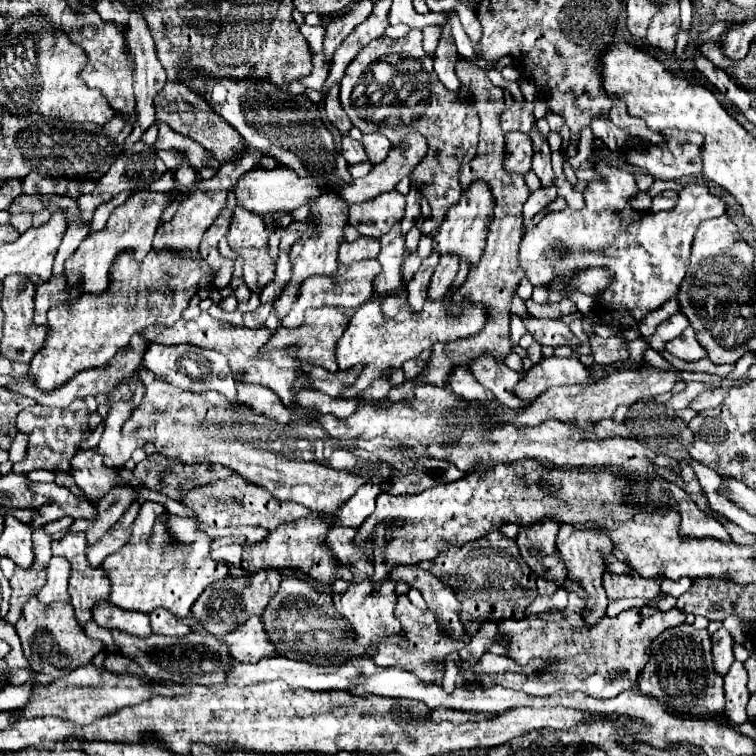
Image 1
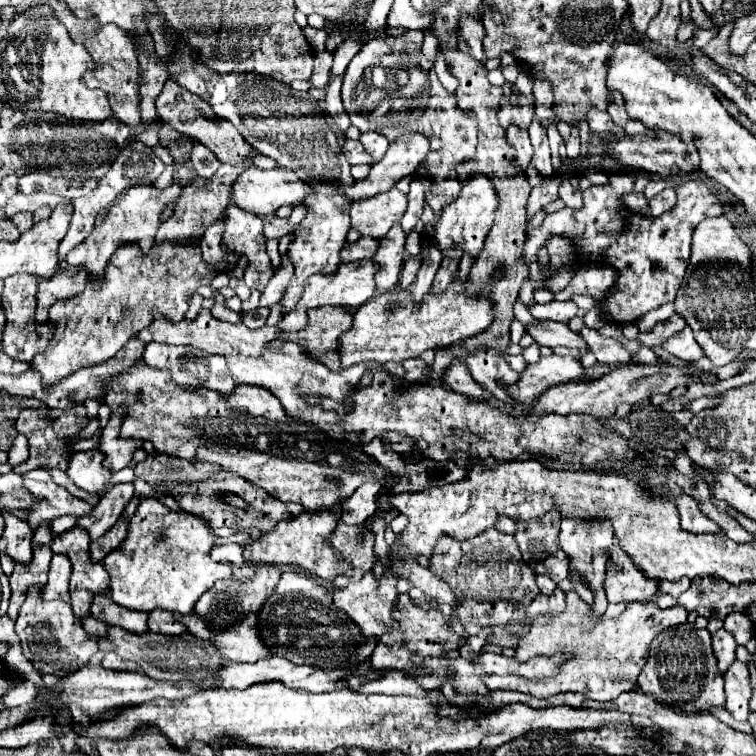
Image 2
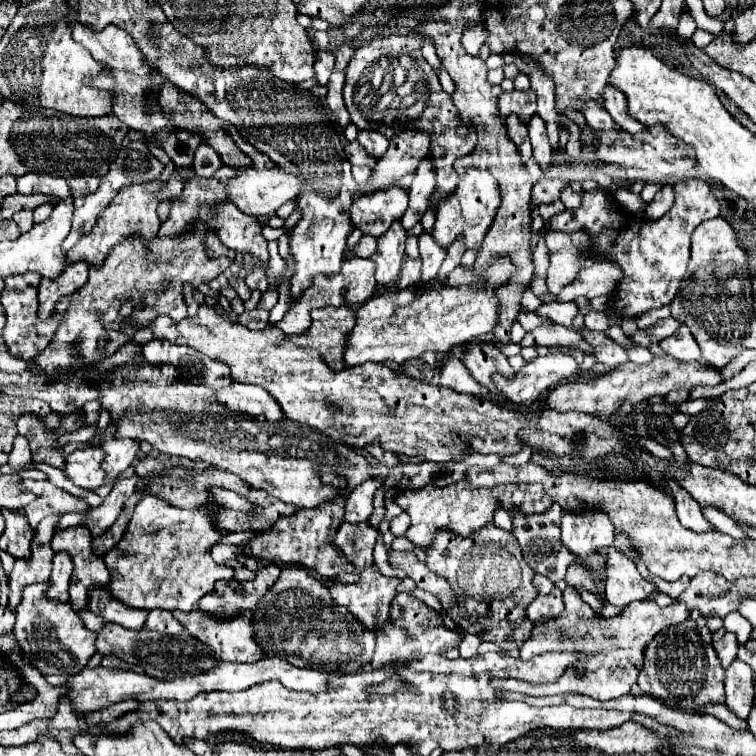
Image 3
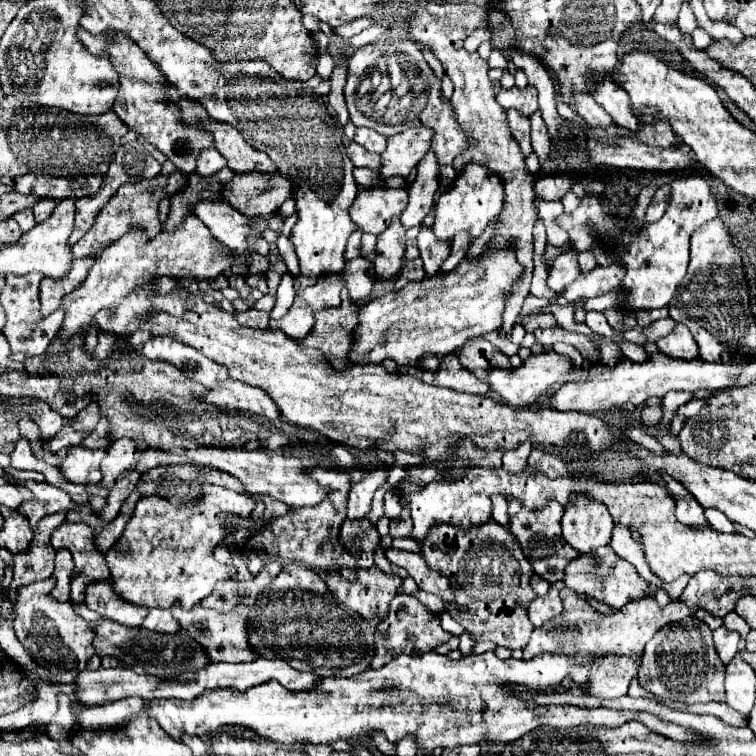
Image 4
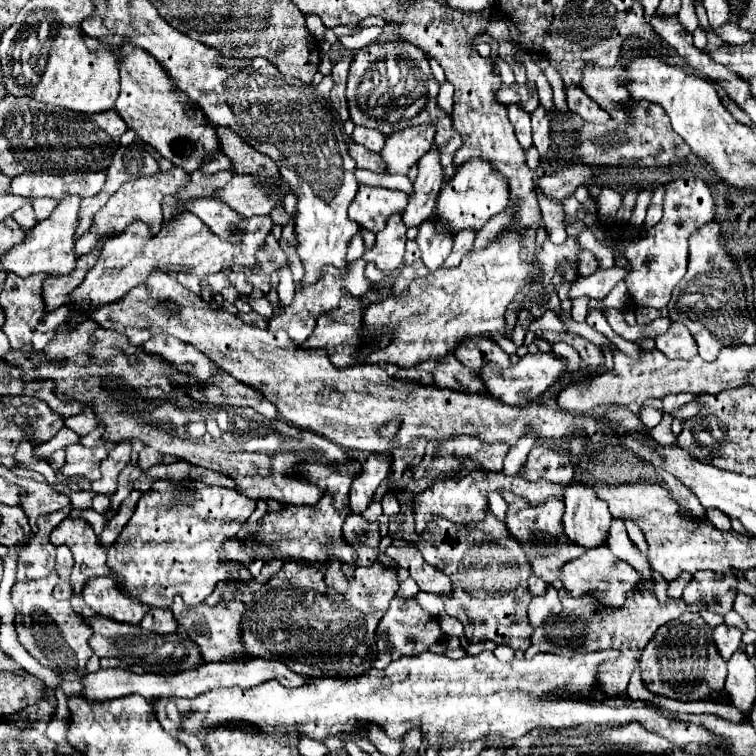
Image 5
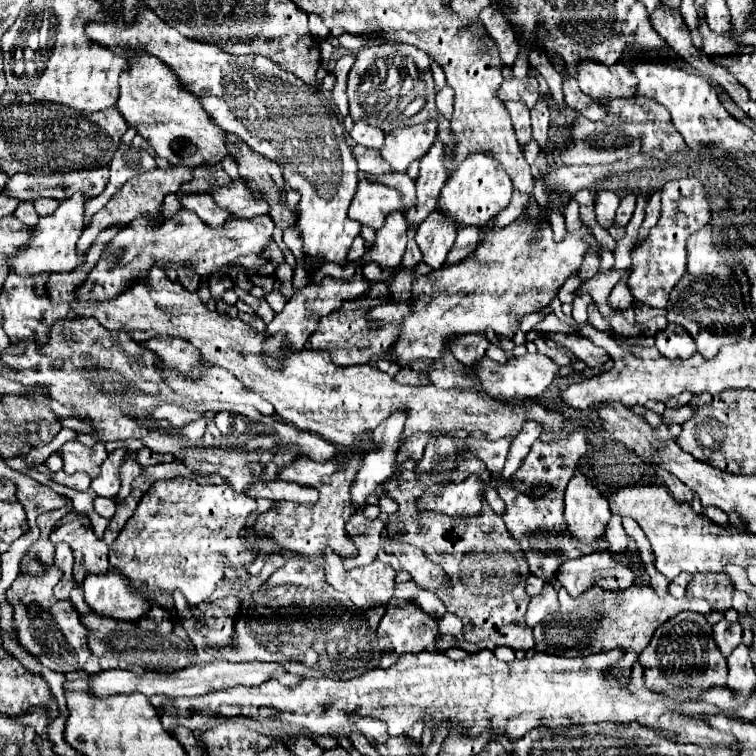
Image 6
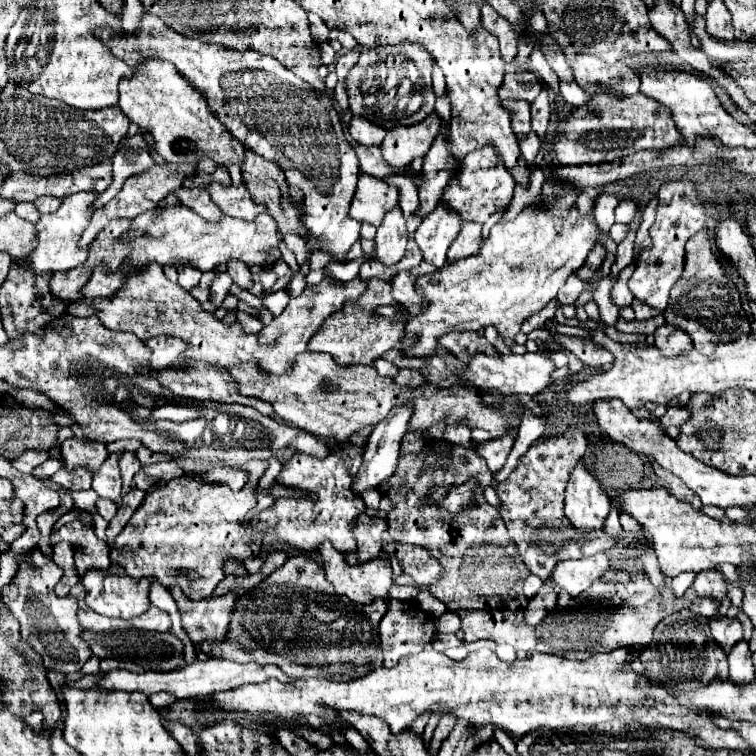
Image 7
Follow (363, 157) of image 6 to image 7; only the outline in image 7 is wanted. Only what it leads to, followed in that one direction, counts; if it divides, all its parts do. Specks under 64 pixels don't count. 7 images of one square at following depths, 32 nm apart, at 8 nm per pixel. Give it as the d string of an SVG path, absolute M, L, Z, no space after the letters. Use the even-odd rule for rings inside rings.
M356 146L356 156L360 160L360 170L368 172L374 178L388 178L388 176L406 176L410 178L416 188L420 186L420 174L414 172L410 166L404 168L394 168L390 166L380 152L380 146Z

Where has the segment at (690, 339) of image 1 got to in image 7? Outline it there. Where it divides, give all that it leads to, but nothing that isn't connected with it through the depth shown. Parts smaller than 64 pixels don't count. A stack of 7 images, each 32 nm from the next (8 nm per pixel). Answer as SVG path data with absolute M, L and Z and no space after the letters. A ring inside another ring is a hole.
M672 326L656 328L654 344L662 356L678 356L680 352L688 352L688 348L694 348L690 336L686 332L680 332L678 328L672 328Z

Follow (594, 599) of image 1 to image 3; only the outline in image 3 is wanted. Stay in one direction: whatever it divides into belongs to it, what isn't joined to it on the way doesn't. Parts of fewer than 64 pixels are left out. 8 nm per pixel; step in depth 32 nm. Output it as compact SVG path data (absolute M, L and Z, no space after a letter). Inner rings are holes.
M580 510L580 512L564 512L562 516L562 544L568 546L576 558L586 560L586 566L596 574L604 568L604 556L598 554L598 548L610 546L614 540L614 524L604 510Z

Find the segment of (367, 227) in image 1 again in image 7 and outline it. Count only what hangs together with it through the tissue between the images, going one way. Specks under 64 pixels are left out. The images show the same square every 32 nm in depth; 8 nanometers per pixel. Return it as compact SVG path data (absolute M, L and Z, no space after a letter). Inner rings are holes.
M360 172L358 188L352 200L350 216L368 222L372 226L380 226L382 218L388 210L398 204L398 188L386 184L384 180L376 180L370 174Z

